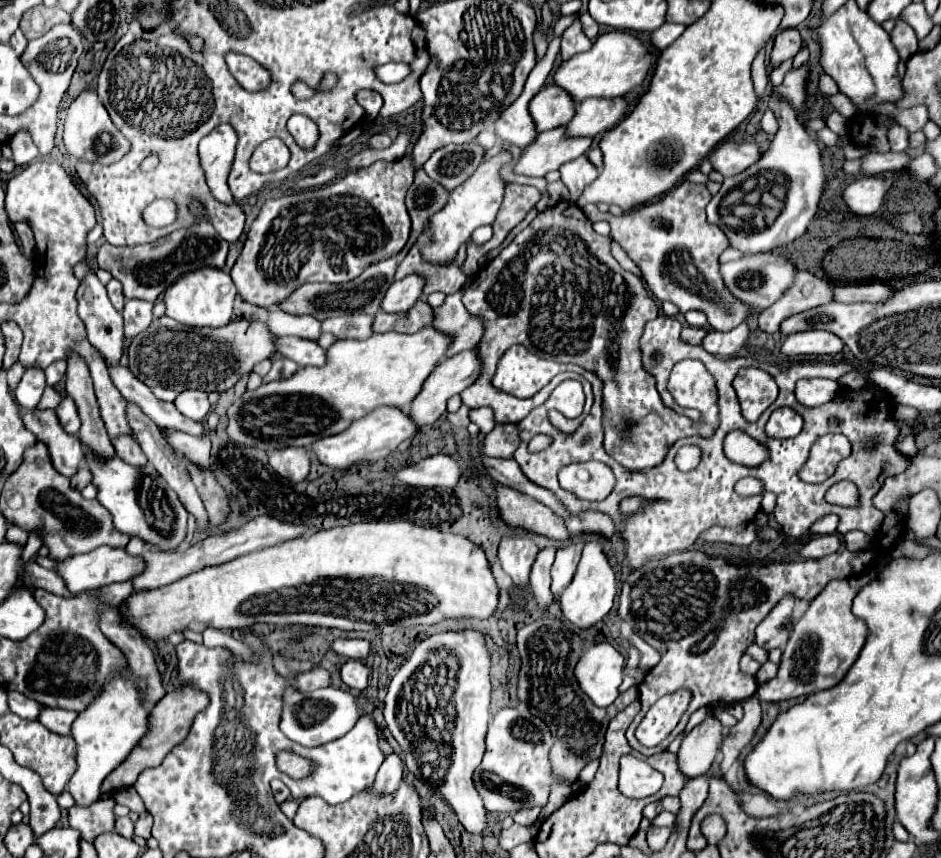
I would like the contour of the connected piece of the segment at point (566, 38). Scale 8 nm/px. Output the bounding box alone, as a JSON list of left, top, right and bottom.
[561,19,591,61]

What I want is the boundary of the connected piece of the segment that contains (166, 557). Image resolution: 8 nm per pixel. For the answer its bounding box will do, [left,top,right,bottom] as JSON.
[125,517,315,591]

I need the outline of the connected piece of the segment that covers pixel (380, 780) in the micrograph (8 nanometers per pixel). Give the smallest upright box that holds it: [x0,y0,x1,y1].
[373,753,403,793]

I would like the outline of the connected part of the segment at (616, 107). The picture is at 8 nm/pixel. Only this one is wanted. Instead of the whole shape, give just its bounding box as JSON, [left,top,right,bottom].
[567,99,627,137]

